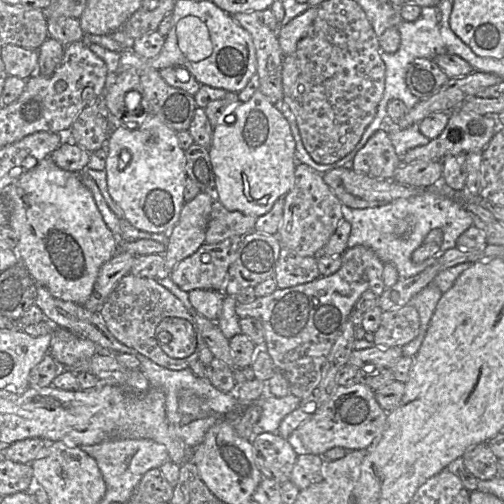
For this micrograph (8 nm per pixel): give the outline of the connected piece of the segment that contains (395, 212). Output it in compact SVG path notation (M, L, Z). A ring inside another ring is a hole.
M440 181L425 187L421 192L409 198L399 198L390 203L367 207L349 208L343 206L343 218L351 224L351 231L347 240L347 248L363 245L378 256L383 262L391 262L397 269L399 279L415 276L437 261L434 255L421 263L414 263L411 260L412 253L423 243L428 232L439 228L443 233L442 243L439 245L440 252L456 247L458 237L473 225L471 215L461 204L463 194L466 201L477 201L484 199L473 196L463 190L457 191L449 187L444 181ZM400 220L409 223L409 231L403 236L395 235L395 226Z

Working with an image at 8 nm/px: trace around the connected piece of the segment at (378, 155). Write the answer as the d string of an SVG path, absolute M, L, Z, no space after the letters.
M378 129L357 151L351 169L373 178L393 180L395 169L401 165L388 133Z

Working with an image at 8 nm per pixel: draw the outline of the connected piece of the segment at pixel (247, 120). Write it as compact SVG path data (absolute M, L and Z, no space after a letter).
M257 90L248 101L240 102L233 114L226 116L225 121L224 117L220 116L218 123L219 124L213 127L212 140L208 148L209 158L215 176L215 197L229 211L239 211L246 215L259 217L267 213L278 199L283 198L293 185L297 161L295 158L295 140L291 133L290 125L275 105L259 90Z

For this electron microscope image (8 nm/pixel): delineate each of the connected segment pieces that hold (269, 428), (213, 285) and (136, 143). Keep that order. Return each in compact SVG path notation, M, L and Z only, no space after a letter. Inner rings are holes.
M268 389L255 403L261 408L261 416L252 429L253 435L262 433L277 433L277 429L285 416L296 410L300 399L291 393L277 398Z
M233 236L217 244L202 244L193 254L181 260L173 268L169 277L185 292L194 289L222 291L228 268L235 259L241 238L241 236Z
M152 111L140 112L136 116L132 116L132 119L134 122L138 122L136 129L130 130L124 125L115 122L115 126L111 129L106 143L105 171L108 192L123 211L124 218L133 227L153 234L168 234L177 223L185 202L183 190L187 175L185 173L184 150L179 145L177 132L163 123ZM124 149L129 151L131 158L126 166L119 170L119 156Z

